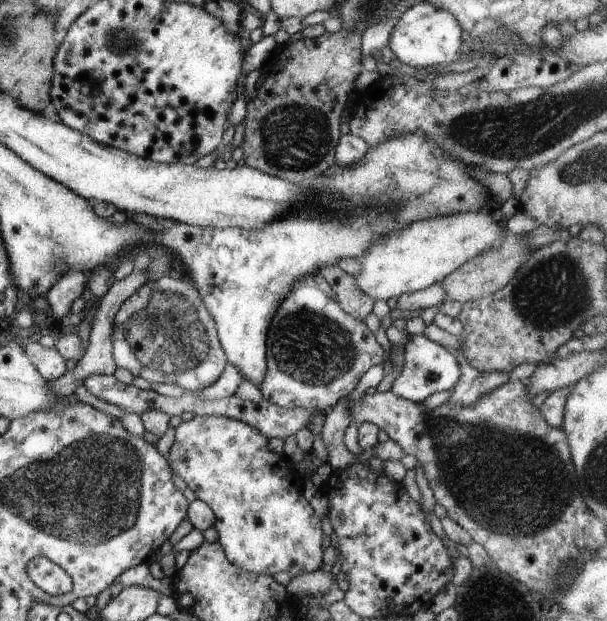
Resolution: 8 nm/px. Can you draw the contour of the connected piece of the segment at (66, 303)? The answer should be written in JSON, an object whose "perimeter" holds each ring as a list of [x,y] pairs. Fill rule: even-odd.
{"perimeter":[[[84,272],[64,274],[48,291],[46,298],[58,323],[64,316],[72,314],[72,302],[76,298],[87,296],[88,275]]]}

